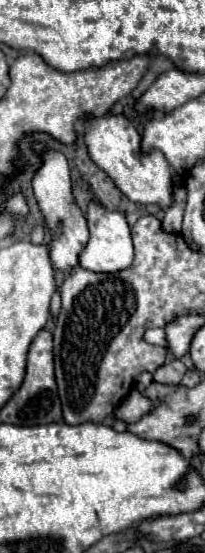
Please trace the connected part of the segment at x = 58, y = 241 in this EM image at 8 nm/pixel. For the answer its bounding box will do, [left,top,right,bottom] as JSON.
[32,145,88,273]

